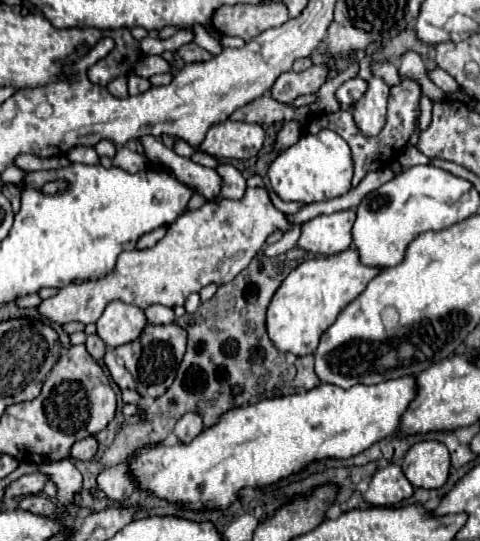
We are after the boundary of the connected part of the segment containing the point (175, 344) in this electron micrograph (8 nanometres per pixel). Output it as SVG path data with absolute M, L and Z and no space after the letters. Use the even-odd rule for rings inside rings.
M148 324L138 340L118 346L118 348L108 348L104 362L110 370L112 380L122 390L132 388L140 396L158 398L174 382L174 374L176 374L178 364L182 362L184 350L186 350L186 330L184 328L180 328L178 324L166 324L166 326Z

